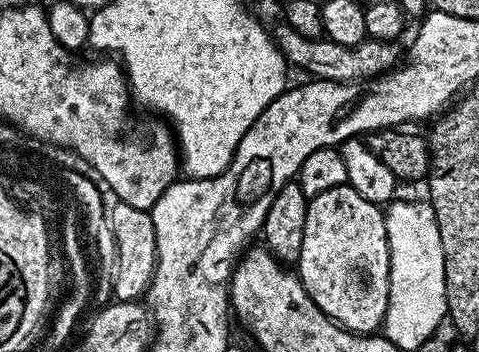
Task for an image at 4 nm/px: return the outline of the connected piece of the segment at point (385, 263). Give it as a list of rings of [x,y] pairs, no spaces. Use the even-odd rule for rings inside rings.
[[[348,184],[323,190],[307,206],[303,246],[295,265],[307,294],[348,332],[373,334],[384,325],[391,286],[391,258],[384,211]]]

